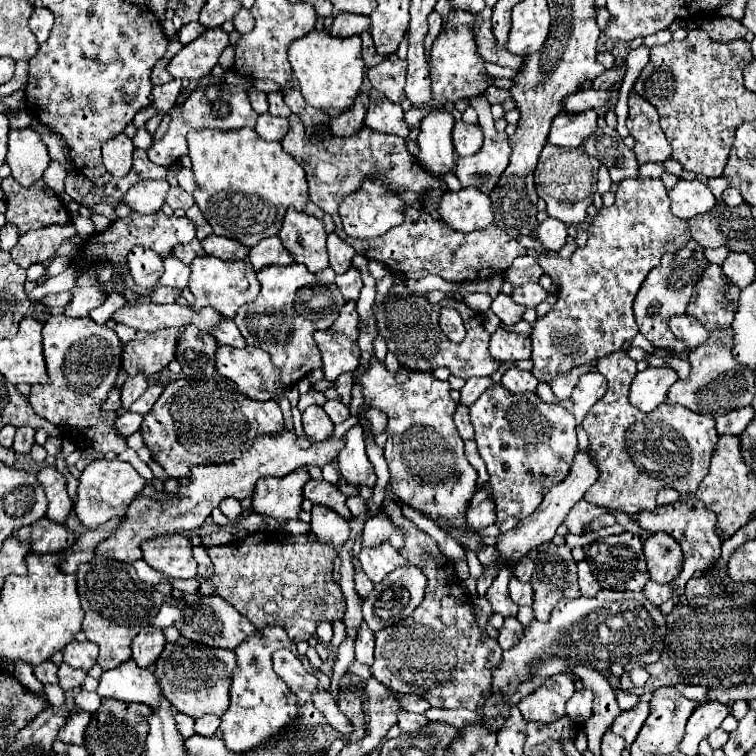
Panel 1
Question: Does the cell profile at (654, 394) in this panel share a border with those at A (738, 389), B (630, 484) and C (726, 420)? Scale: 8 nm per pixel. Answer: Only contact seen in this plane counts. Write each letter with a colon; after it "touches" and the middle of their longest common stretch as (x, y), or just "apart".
A: touches (668, 390)
B: touches (635, 406)
C: apart

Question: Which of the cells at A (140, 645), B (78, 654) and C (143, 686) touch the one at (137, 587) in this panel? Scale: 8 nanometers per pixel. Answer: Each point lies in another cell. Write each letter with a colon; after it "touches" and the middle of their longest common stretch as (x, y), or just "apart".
A: touches (134, 637)
B: touches (98, 648)
C: touches (118, 665)

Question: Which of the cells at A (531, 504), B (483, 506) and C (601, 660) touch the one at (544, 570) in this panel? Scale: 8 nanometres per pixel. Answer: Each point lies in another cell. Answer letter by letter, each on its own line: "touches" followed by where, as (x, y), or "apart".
A: apart
B: apart
C: touches (554, 608)

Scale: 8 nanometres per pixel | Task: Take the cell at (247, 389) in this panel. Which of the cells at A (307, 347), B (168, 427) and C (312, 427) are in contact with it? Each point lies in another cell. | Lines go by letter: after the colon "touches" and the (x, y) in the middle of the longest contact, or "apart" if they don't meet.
A: touches (272, 362)
B: touches (245, 394)
C: apart

